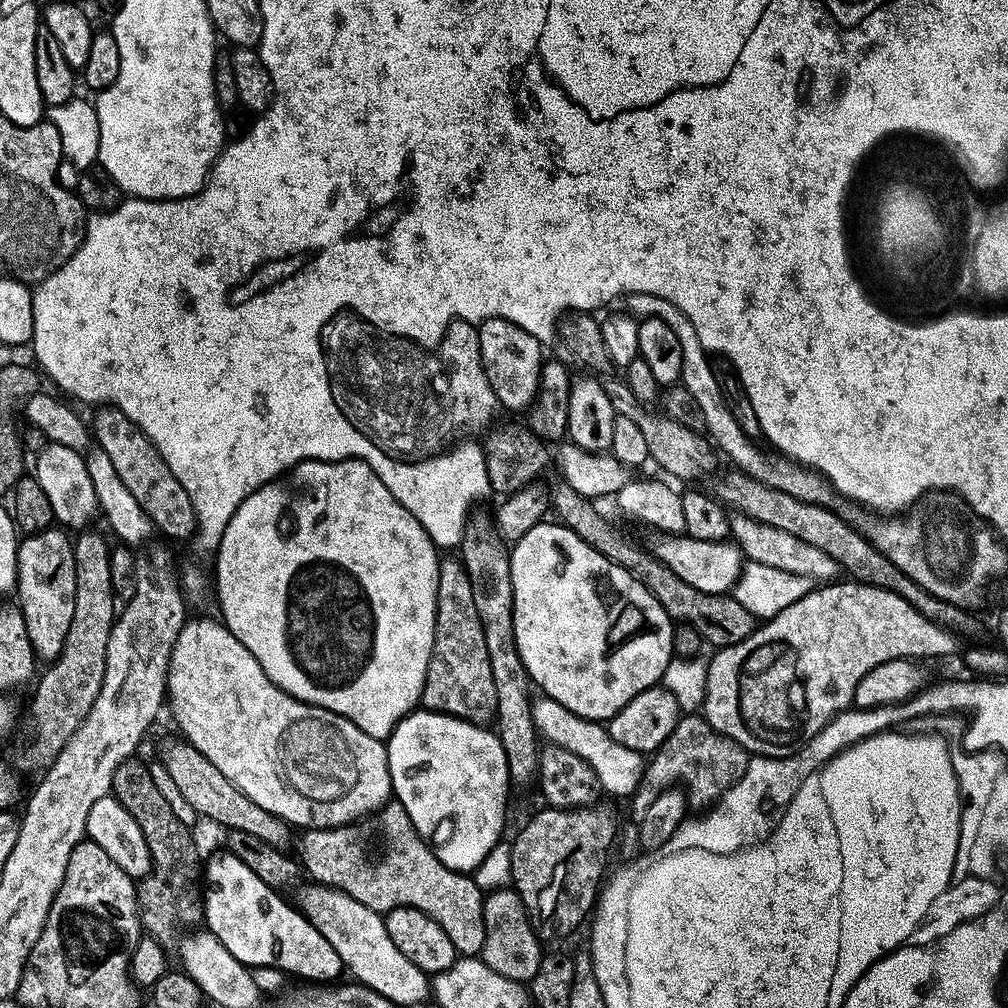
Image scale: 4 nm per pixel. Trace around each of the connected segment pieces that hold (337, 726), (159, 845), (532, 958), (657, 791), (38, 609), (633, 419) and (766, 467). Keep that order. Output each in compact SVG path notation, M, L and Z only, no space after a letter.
M192 618L184 625L182 634L172 650L172 661L168 666L166 700L170 705L170 712L172 708L173 714L176 715L177 726L184 731L181 732L183 739L194 745L210 762L214 762L214 766L218 766L218 770L222 770L224 777L234 786L238 786L238 790L242 790L242 794L246 794L246 798L250 798L250 802L258 802L258 806L262 806L262 810L284 820L293 829L345 828L347 824L363 821L381 811L384 805L393 799L390 762L385 741L370 738L370 734L366 734L358 726L354 726L354 722L350 722L330 710L322 710L313 704L303 704L302 701L288 696L286 690L274 686L274 682L270 682L266 670L262 670L258 658L254 658L254 654L250 654L250 650L246 650L246 646L242 646L242 642L238 642L238 638L234 638L234 634L228 631L227 626L219 619L196 620L196 618Z
M133 758L118 766L112 783L113 795L142 827L147 845L150 846L153 867L164 876L165 882L141 881L137 896L141 927L151 939L162 946L169 946L175 940L179 926L190 926L201 921L200 892L199 889L197 892L196 884L198 882L199 885L202 878L202 862L200 864L200 852L192 834L193 829L178 820L170 803L155 785L150 766L139 760Z
M497 889L493 891L484 903L484 917L486 918L486 945L480 958L483 962L511 981L530 984L539 967L544 961L545 951L543 941L537 935L532 921L525 910L525 904L515 889Z
M685 715L681 717L674 734L651 757L645 767L643 782L633 801L634 810L638 816L643 815L662 793L669 791L673 786L680 785L678 783L683 784L681 787L693 809L711 809L723 799L725 793L746 776L751 761L751 755L744 748L738 746L732 739L717 734L703 715Z
M53 526L19 541L15 595L20 596L18 607L37 657L45 662L58 659L74 623L74 598L78 598L76 550L73 537L67 531Z
M612 374L603 375L599 379L600 385L606 392L616 416L636 425L640 430L643 447L653 463L656 462L666 473L686 482L694 482L713 470L714 450L701 433L690 431L688 427L663 415L650 414L651 411L634 398L634 392L630 390L627 381L621 377L620 379L614 377Z
M634 294L627 297L626 304L629 308L627 311L633 317L640 320L661 320L671 326L674 334L678 334L678 342L682 342L682 354L684 355L683 388L694 396L694 401L701 408L701 414L705 416L704 432L707 439L717 449L720 447L728 455L728 460L732 463L731 467L737 472L745 472L750 478L754 478L754 482L762 482L762 486L788 494L790 498L801 500L806 504L823 505L825 503L824 488L826 489L826 481L823 476L800 467L790 459L781 458L779 455L767 456L758 445L748 441L743 426L736 421L735 414L728 409L728 404L724 401L720 380L716 377L715 370L712 369L711 362L713 363L713 361L702 346L702 338L698 338L698 330L694 330L694 322L690 322L686 318L686 314L682 314L682 310L678 310L678 306L666 302L666 298L654 298L654 294Z

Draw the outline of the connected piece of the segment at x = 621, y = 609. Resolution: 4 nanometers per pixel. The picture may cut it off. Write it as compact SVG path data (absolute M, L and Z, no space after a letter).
M540 523L536 528L530 530L524 538L516 542L511 549L514 586L514 634L517 636L518 654L521 655L521 660L525 664L531 683L537 689L540 687L544 691L541 693L547 699L566 706L566 710L570 710L576 716L597 722L607 722L615 718L635 696L657 687L663 681L666 670L672 665L673 659L677 655L676 631L678 628L670 618L670 614L666 614L666 610L658 602L658 598L654 598L654 594L650 594L650 590L646 590L646 586L642 586L642 582L635 580L622 566L618 566L607 560L602 554L598 554L598 550L594 550L586 542L582 542L582 538L578 538L578 534L574 534L569 528L565 528L563 524L551 523Z

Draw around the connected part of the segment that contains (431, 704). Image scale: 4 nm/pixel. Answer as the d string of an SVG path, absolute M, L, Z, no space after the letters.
M456 558L440 561L436 637L430 670L426 674L422 708L425 712L437 712L481 726L491 725L497 719L494 670L491 669L486 634L474 604L471 580L461 561Z

